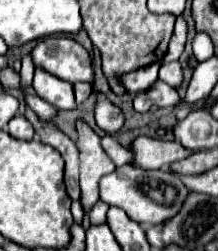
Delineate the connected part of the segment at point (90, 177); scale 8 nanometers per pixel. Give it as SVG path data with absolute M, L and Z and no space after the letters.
M77 122L79 132L79 150L81 150L81 166L79 166L79 186L81 186L81 204L83 210L89 212L91 206L99 200L99 180L101 176L115 170L113 160L99 144L99 136L85 124Z

